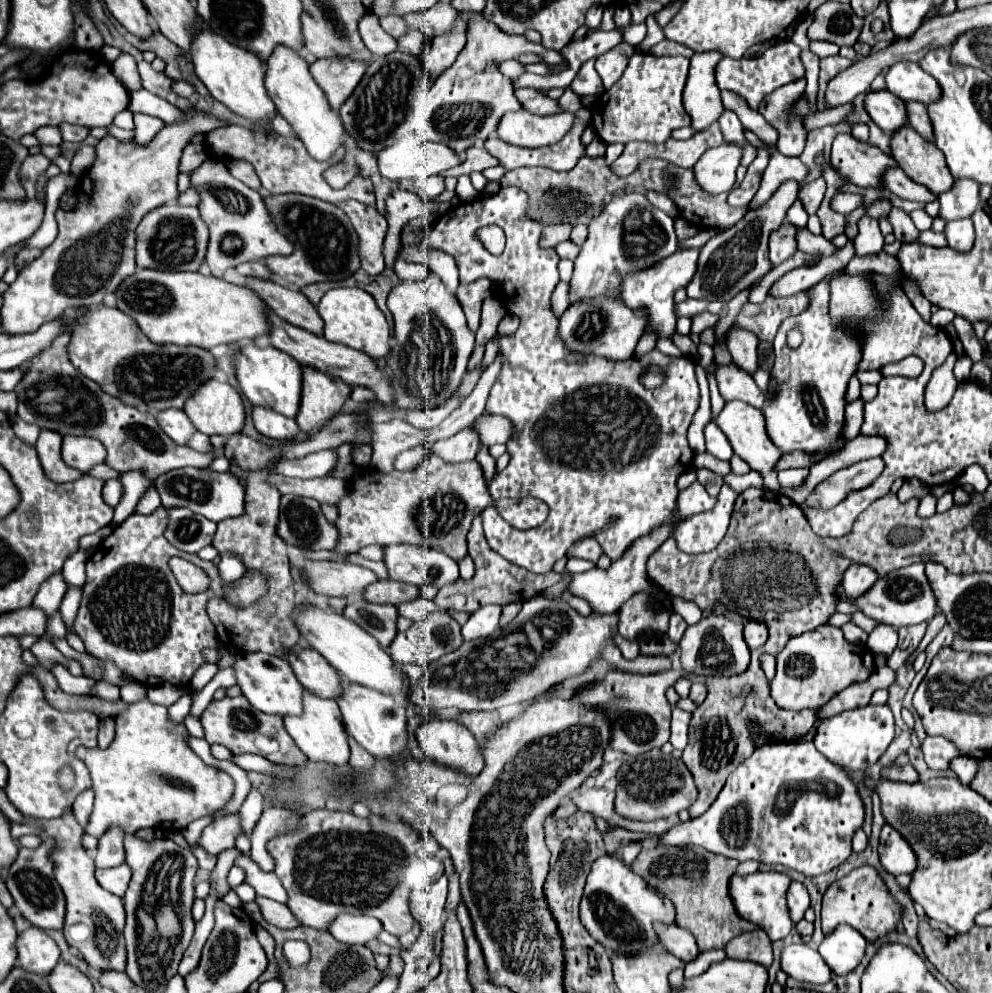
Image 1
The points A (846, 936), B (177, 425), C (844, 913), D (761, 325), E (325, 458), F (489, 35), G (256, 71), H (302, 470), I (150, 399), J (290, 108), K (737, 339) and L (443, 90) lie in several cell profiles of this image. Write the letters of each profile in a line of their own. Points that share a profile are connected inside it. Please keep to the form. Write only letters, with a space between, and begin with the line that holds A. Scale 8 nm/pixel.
A
B
C
D
E H
F L
G
I
J
K

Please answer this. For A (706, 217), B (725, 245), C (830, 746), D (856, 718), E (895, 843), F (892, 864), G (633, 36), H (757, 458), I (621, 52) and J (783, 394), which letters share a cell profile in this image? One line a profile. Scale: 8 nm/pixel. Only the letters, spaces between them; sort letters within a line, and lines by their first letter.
A
B
C D
E F
G
H
I
J

